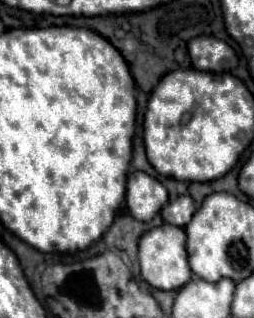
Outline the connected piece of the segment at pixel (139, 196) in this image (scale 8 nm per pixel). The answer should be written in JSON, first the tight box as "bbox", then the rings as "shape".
{"bbox":[127,171,167,221],"shape":[[[131,171],[127,177],[127,207],[139,221],[151,221],[167,205],[167,189],[143,171]]]}

